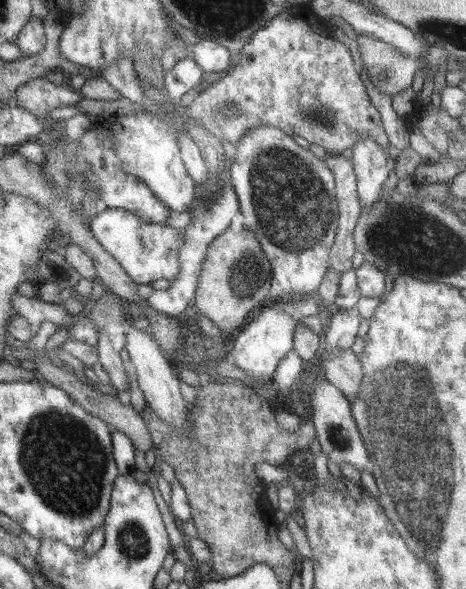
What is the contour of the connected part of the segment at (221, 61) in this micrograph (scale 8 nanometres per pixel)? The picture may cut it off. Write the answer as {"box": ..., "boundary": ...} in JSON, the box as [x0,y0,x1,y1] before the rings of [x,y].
{"box":[189,39,231,74],"boundary":[[[201,39],[196,43],[189,43],[192,50],[191,58],[201,67],[205,74],[223,72],[231,63],[231,52],[217,41]]]}

